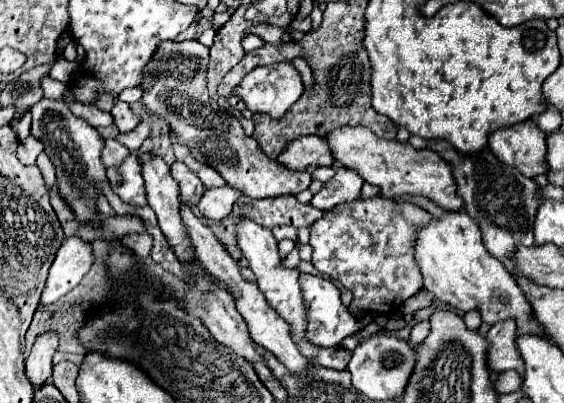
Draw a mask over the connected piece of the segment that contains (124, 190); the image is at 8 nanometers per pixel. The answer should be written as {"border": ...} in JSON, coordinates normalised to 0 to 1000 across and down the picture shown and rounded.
{"border":[[[246,372],[232,377],[232,392],[222,392],[215,412],[190,417],[190,447],[200,476],[225,506],[236,511],[261,511],[257,491],[257,447],[250,432],[250,397]]]}

